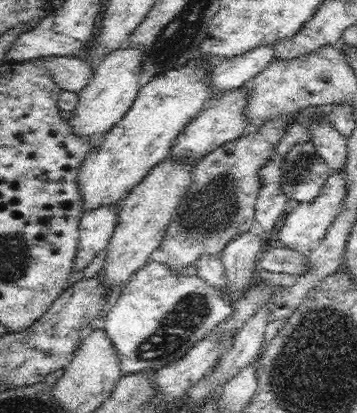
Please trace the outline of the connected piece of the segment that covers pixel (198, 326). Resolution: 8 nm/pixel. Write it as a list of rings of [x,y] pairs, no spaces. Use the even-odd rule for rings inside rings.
[[[149,261],[145,263],[145,267],[133,273],[131,279],[121,287],[119,295],[113,299],[103,319],[107,337],[113,342],[119,354],[121,373],[129,375],[141,372],[153,373],[173,361],[179,361],[187,351],[201,342],[203,337],[207,337],[217,323],[225,321],[225,317],[231,317],[231,313],[233,308],[223,290],[215,289],[198,274],[176,275],[166,263]]]

